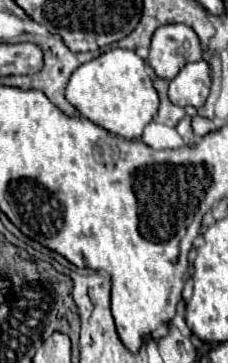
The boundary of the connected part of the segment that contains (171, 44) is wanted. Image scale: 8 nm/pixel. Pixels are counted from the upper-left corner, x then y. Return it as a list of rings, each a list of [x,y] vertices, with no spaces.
[[[175,24],[161,26],[153,34],[147,62],[159,78],[173,80],[185,64],[199,62],[201,58],[203,50],[195,30],[183,24]]]

